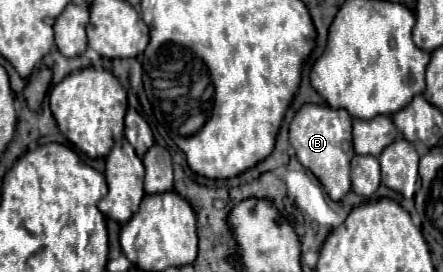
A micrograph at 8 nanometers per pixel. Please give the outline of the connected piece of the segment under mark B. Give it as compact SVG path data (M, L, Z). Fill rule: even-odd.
M304 103L290 123L290 145L294 147L298 161L320 179L330 199L340 201L350 191L350 161L354 157L354 143L352 117L346 109Z

